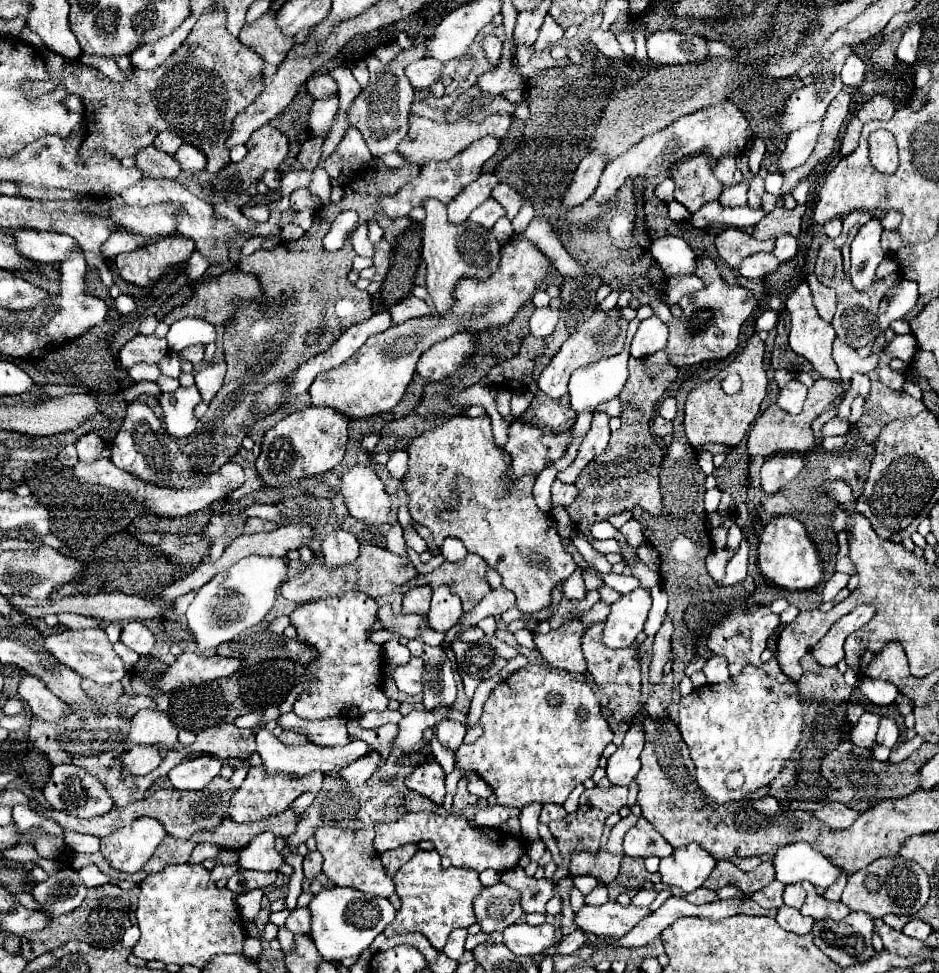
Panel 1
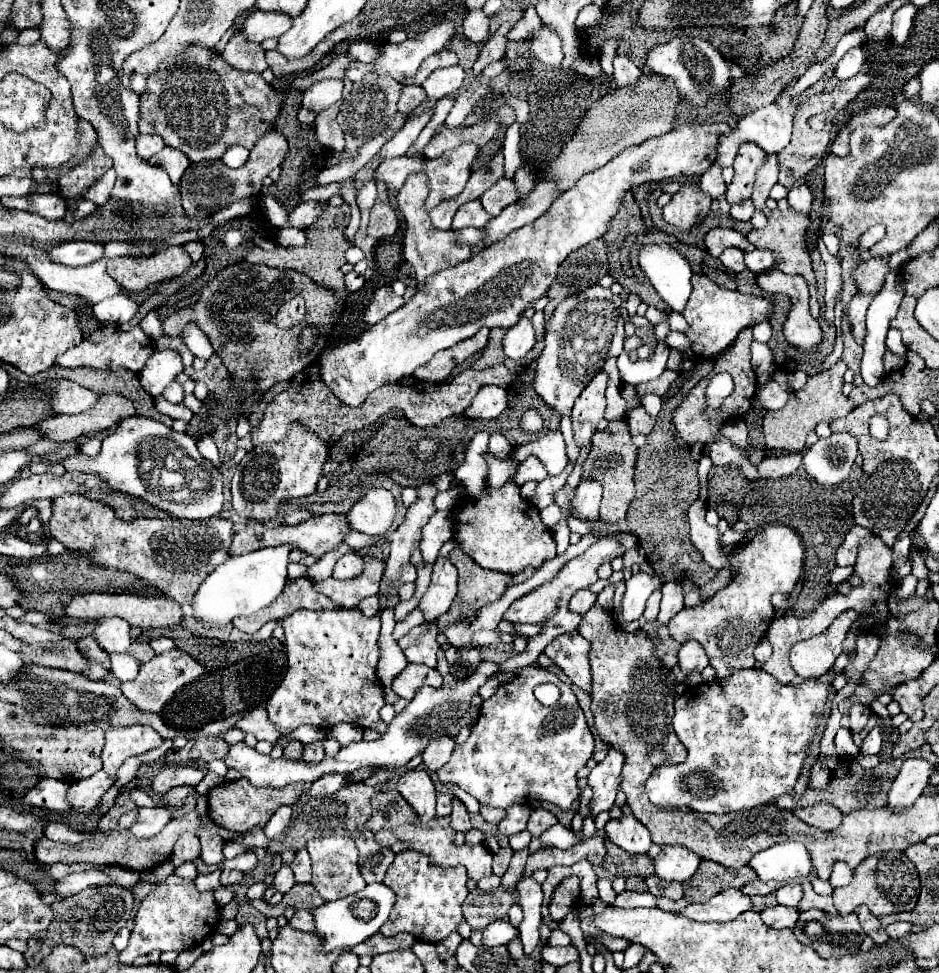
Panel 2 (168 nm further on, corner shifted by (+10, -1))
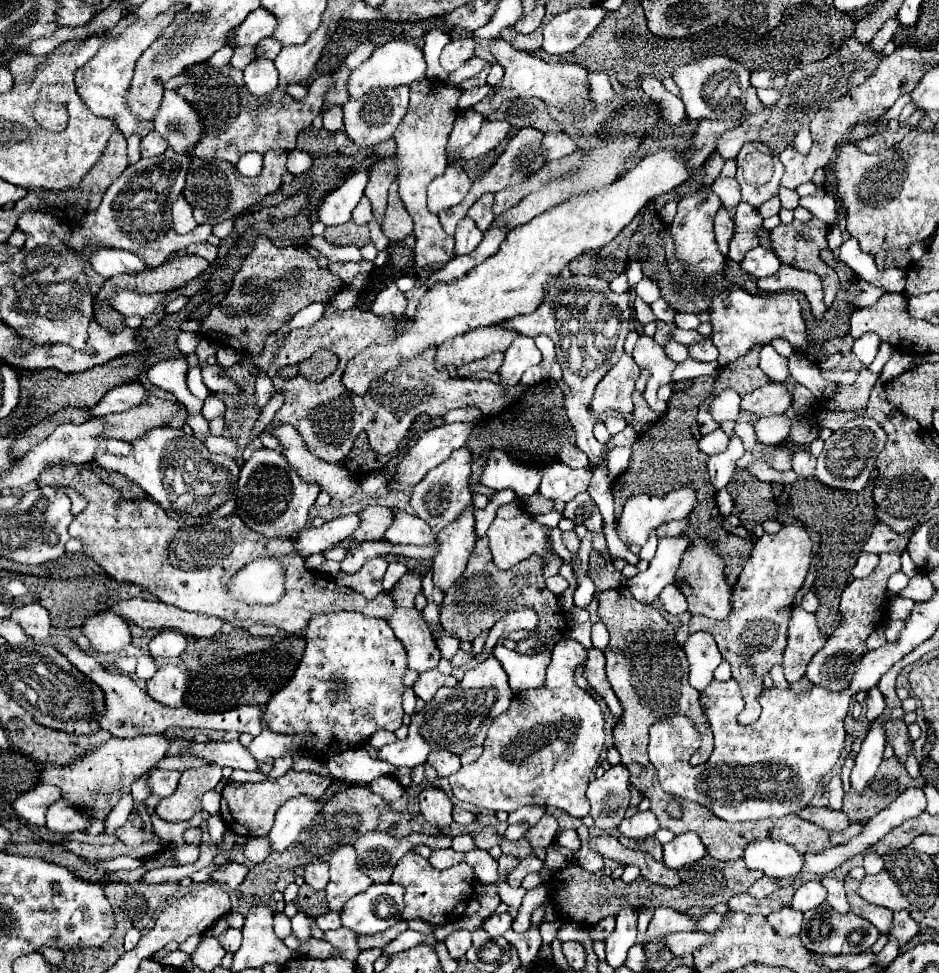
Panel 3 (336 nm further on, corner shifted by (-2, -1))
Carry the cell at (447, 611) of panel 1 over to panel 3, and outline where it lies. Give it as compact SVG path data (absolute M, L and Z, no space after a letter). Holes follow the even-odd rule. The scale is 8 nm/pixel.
M471 510L463 512L439 532L439 552L433 558L433 582L441 592L447 592L465 572L475 540L475 518Z

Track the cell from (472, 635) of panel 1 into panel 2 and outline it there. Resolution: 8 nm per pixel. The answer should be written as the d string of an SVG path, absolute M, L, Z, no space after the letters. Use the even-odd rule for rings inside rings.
M483 630L473 635L473 641L479 646L487 646L490 644L499 644L501 638L497 636L497 632Z

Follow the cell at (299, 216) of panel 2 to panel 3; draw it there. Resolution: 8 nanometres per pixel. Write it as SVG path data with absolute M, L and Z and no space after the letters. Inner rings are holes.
M368 170L357 172L351 178L347 178L339 188L335 188L331 194L325 196L325 200L319 206L319 220L325 226L343 224L351 218L353 208L363 196L365 184L369 180Z

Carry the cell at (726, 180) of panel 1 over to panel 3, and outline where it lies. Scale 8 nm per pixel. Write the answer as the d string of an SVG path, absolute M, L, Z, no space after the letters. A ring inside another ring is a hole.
M717 178L711 186L711 190L721 198L725 208L733 208L741 202L741 192L739 192L739 182L735 178Z

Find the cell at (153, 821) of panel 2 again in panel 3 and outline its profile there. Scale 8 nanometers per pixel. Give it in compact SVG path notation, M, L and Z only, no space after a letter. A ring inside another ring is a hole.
M207 764L205 768L197 770L185 770L177 784L177 790L169 798L163 798L155 808L157 816L165 822L191 820L193 814L201 810L201 794L213 790L219 780L221 768L217 764Z

